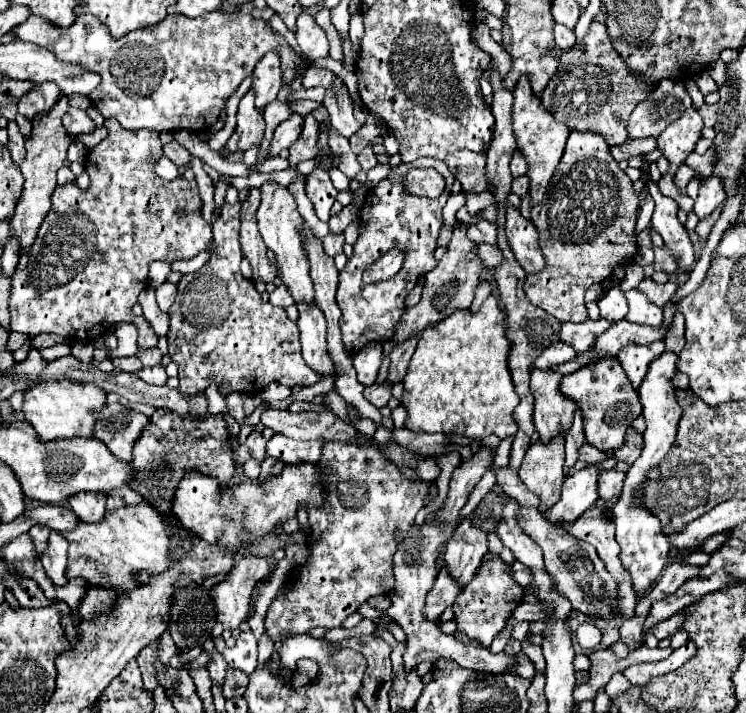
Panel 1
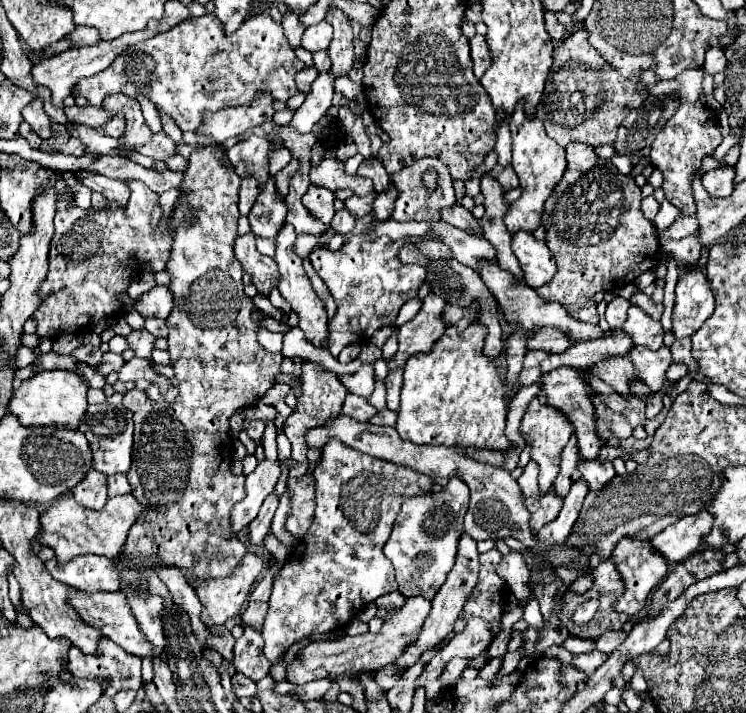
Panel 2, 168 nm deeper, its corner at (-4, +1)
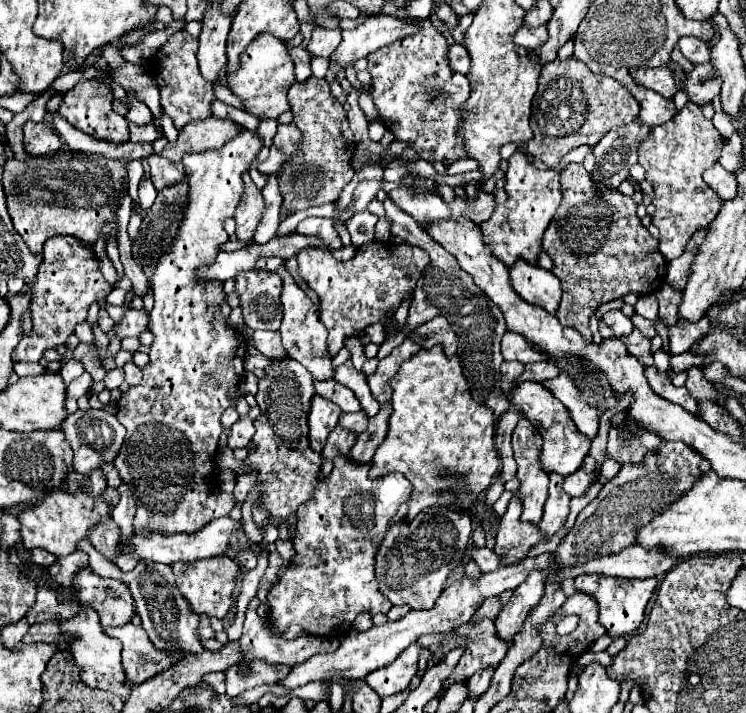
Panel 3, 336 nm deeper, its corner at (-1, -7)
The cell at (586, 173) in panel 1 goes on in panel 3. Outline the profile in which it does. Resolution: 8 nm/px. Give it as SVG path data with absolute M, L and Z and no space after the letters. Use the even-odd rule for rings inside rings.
M580 163L568 165L560 175L562 205L544 233L544 251L552 257L552 273L562 283L562 303L558 321L576 329L584 341L592 343L588 329L592 313L608 301L636 293L638 297L656 293L664 283L668 261L658 251L658 241L650 237L636 217L636 203L614 189L594 187L588 171Z

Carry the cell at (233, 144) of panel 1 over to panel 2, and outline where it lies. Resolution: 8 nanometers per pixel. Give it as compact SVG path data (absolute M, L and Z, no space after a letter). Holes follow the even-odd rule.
M251 135L249 139L231 147L227 151L227 157L235 173L239 173L241 177L251 173L261 183L267 181L269 177L269 149L271 149L271 141L267 137Z

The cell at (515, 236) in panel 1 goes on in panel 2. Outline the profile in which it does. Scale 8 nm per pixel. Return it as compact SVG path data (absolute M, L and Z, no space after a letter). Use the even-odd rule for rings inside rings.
M519 231L511 239L511 247L515 257L519 259L519 265L525 273L525 283L529 287L541 287L553 279L557 271L555 257L547 249L545 241L535 239L533 233Z

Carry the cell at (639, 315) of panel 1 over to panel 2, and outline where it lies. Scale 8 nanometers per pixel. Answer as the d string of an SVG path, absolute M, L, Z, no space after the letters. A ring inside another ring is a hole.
M631 305L629 317L623 323L623 331L631 335L635 345L647 345L649 349L659 349L663 345L661 321L649 317L639 305Z

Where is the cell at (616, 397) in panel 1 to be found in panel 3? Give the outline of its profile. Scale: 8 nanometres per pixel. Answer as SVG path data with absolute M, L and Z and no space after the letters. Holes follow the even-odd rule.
M540 383L516 385L510 393L510 401L522 411L522 415L534 425L534 429L544 439L542 453L540 453L540 463L544 465L544 471L558 473L562 477L568 477L570 473L574 473L582 465L584 457L588 455L590 439L576 429L574 421L570 421L570 415L564 409L564 405L560 401L556 401L556 397L552 397L552 393L546 387L542 387Z

